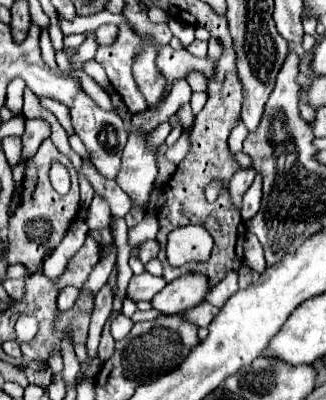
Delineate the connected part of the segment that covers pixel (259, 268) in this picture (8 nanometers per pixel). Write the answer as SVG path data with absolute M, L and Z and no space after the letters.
M249 234L245 240L245 264L255 270L255 272L263 272L265 270L265 258L263 258L263 248L259 244L259 240Z

